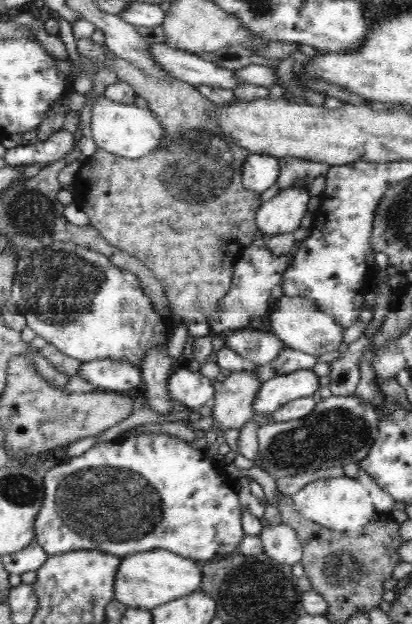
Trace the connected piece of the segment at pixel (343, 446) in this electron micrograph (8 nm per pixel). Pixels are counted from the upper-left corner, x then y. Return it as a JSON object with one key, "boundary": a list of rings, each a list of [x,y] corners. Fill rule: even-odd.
{"boundary":[[[334,393],[328,399],[322,399],[314,411],[300,421],[263,421],[258,431],[256,458],[260,461],[259,467],[275,480],[297,473],[343,468],[349,462],[358,464],[369,455],[377,433],[377,413],[374,413],[372,403],[358,396],[338,396]]]}

